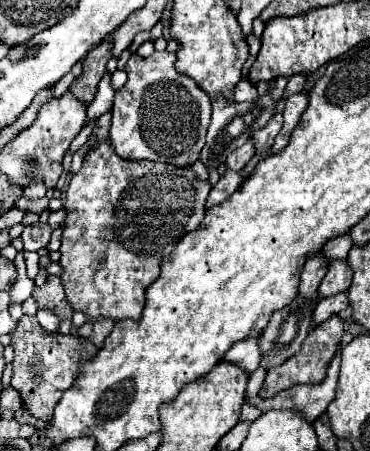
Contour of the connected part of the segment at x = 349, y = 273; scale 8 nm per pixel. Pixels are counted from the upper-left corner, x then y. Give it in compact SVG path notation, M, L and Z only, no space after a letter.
M345 259L331 261L327 275L319 285L319 295L329 297L329 295L335 295L335 293L347 291L349 285L351 285L351 277L353 277L353 269L349 267L349 263Z

